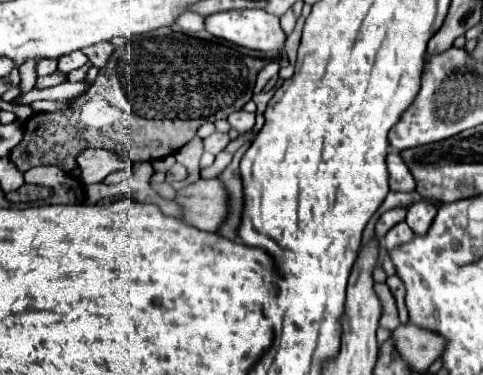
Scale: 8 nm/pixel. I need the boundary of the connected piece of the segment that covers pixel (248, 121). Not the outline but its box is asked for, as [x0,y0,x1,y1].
[227,110,255,134]

